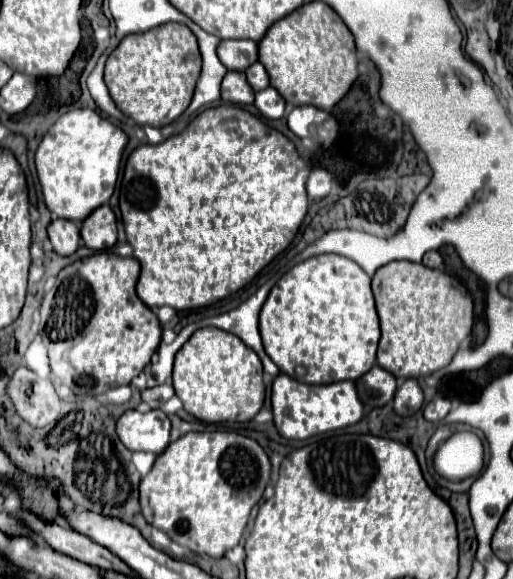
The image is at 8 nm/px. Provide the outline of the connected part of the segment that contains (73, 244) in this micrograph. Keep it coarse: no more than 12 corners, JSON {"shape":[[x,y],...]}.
{"shape":[[54,220],[48,236],[54,252],[70,256],[80,246],[72,220]]}

